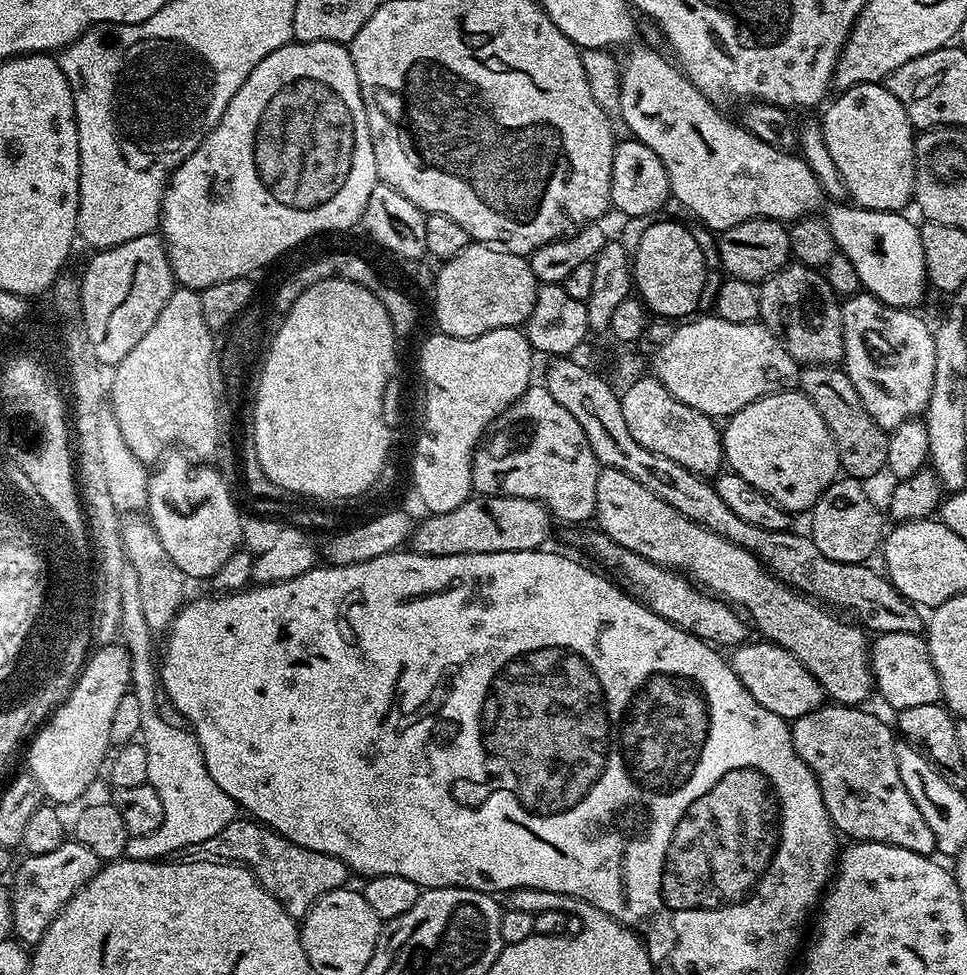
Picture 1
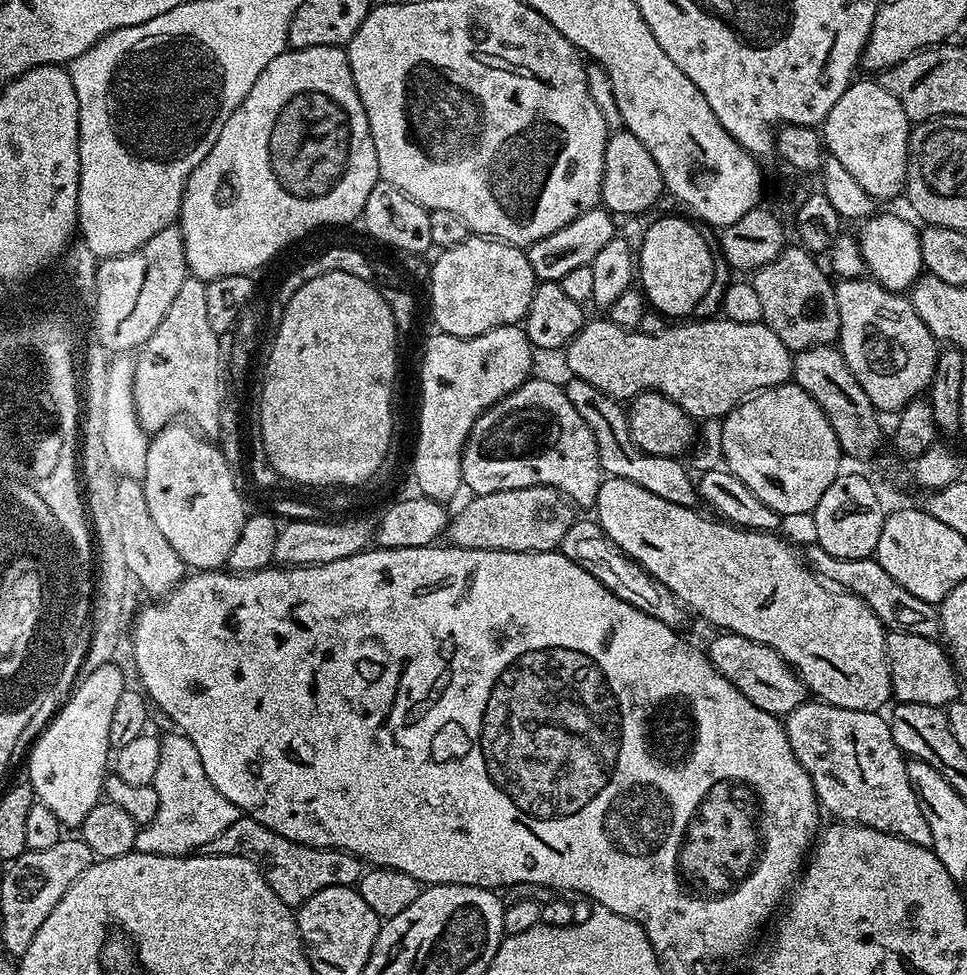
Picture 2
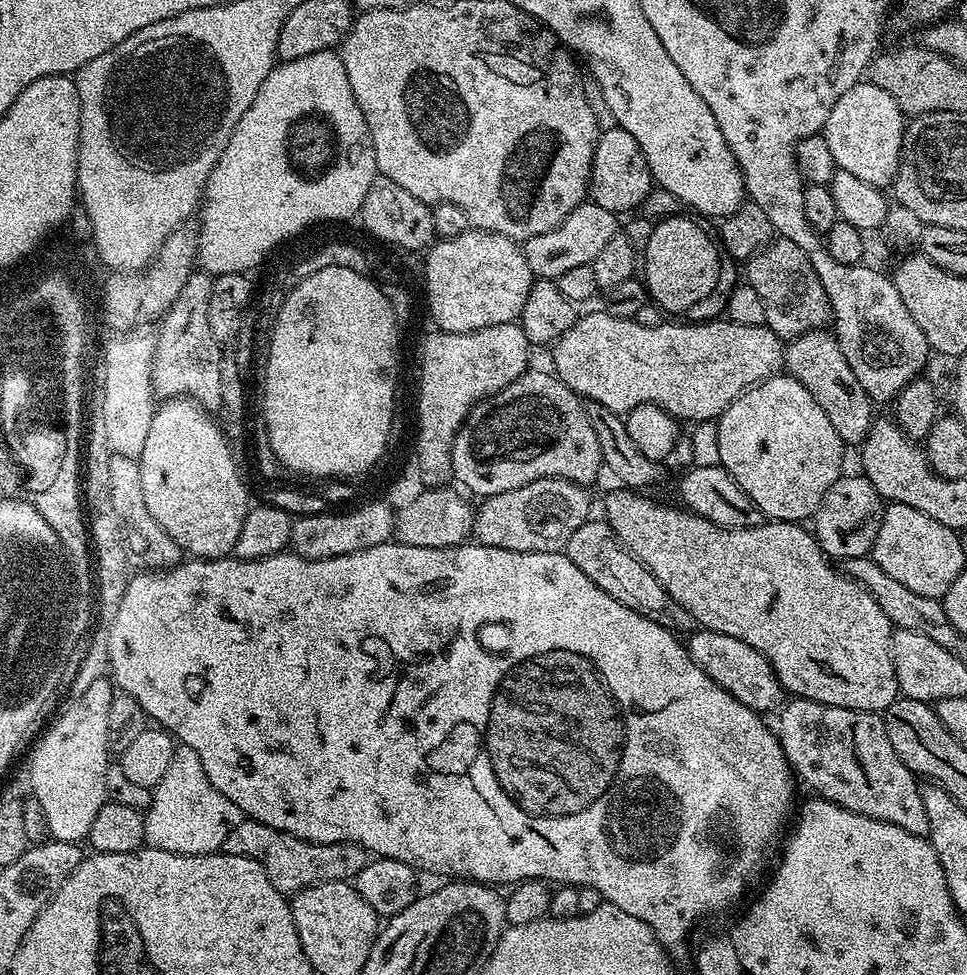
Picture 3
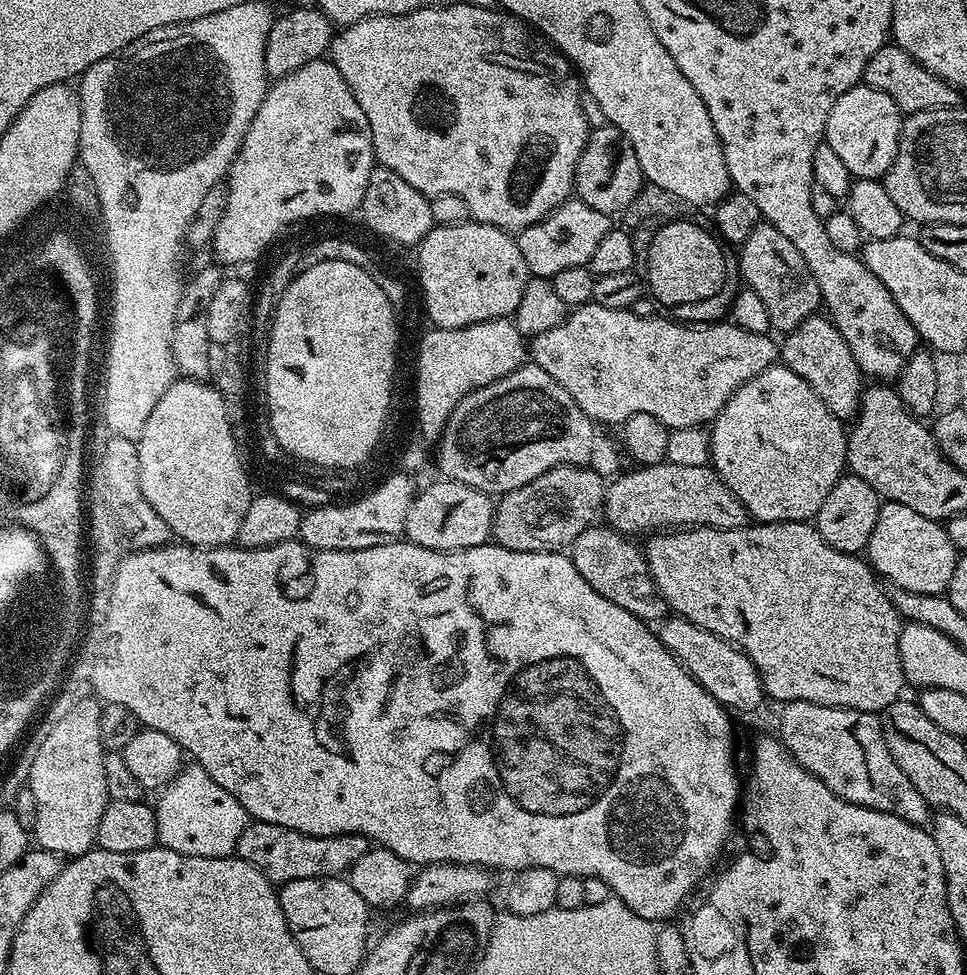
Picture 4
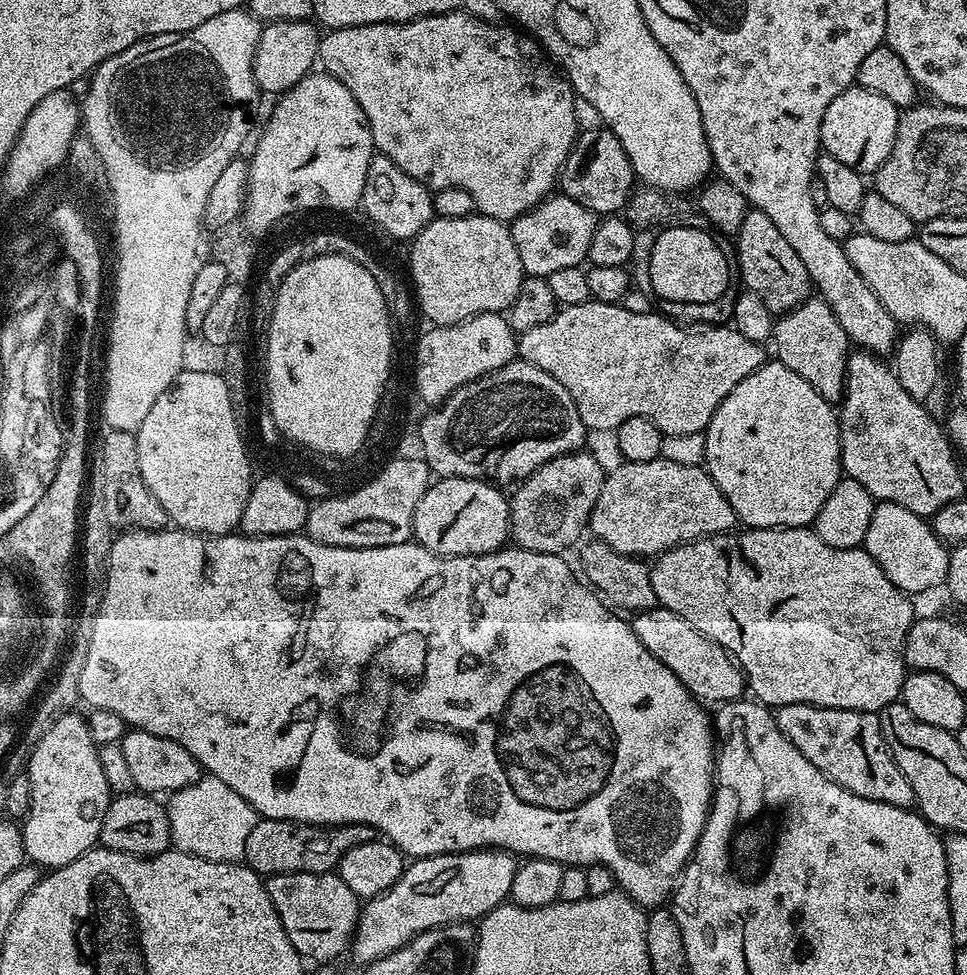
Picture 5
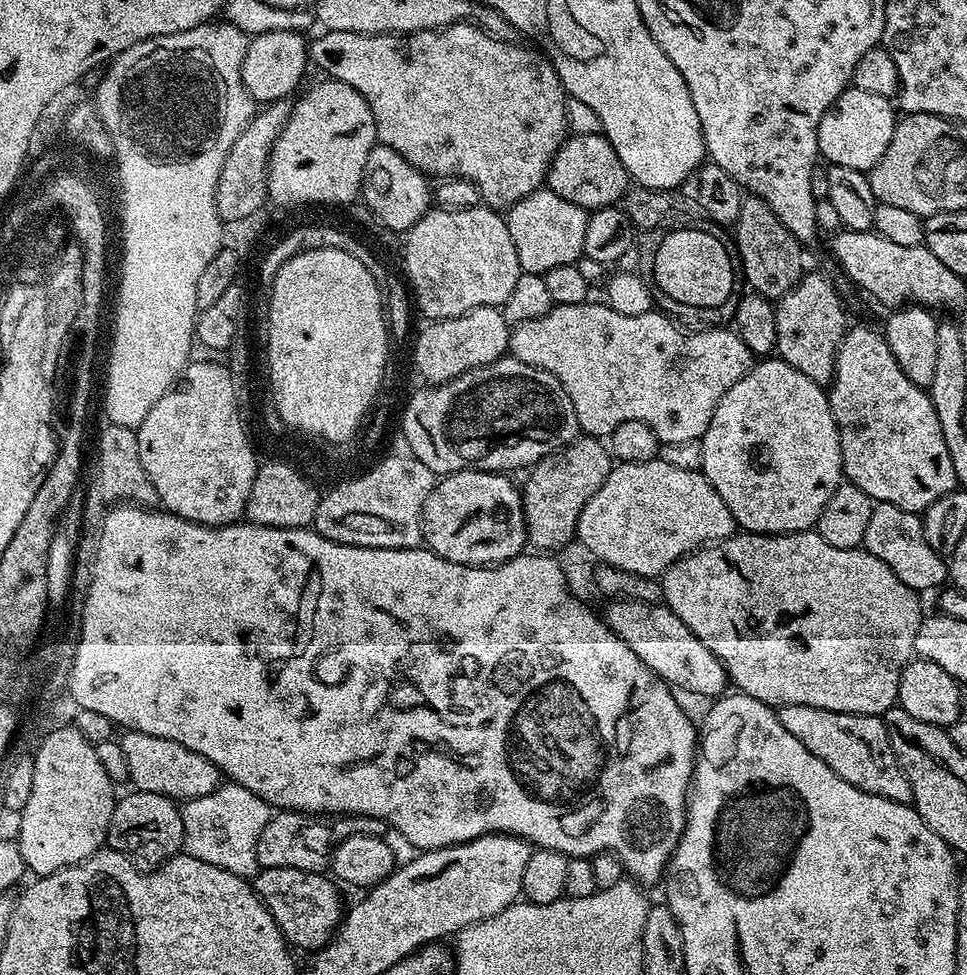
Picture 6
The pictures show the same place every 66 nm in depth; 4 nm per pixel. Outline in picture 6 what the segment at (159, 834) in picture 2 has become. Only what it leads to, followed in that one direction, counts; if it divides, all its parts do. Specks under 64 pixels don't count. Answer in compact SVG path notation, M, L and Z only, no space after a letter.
M224 782L215 792L183 801L180 813L184 827L183 851L187 855L210 862L210 866L230 870L230 874L255 877L258 871L258 834L262 834L266 822L274 814L266 801L246 790L246 786Z

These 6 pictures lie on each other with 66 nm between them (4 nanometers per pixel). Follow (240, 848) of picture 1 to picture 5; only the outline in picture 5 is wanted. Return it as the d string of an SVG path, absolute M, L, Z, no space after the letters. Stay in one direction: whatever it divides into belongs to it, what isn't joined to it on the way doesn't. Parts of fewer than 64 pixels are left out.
M257 819L250 838L246 840L244 860L261 878L295 872L331 872L339 869L340 859L354 846L377 839L376 829L368 824L342 824L321 826L299 824L289 820Z

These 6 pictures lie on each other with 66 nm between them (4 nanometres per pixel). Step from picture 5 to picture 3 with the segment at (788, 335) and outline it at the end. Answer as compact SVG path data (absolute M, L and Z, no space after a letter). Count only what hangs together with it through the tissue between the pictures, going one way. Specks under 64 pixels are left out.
M819 328L787 341L784 368L787 375L802 382L802 386L810 390L814 402L822 406L826 418L830 418L834 431L838 433L838 438L842 438L845 446L859 446L864 443L874 423L874 401L868 397L866 390L862 390L862 382L854 378L854 370L850 370L850 362L846 362L846 354L842 354L831 331Z

